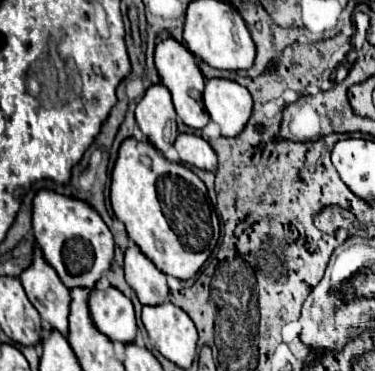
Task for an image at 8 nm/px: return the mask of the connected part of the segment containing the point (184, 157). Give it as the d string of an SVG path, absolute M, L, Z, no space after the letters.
M181 133L175 139L175 149L179 153L181 163L187 163L197 169L211 171L211 173L217 171L215 151L211 149L211 145L203 137L193 135L193 133Z

